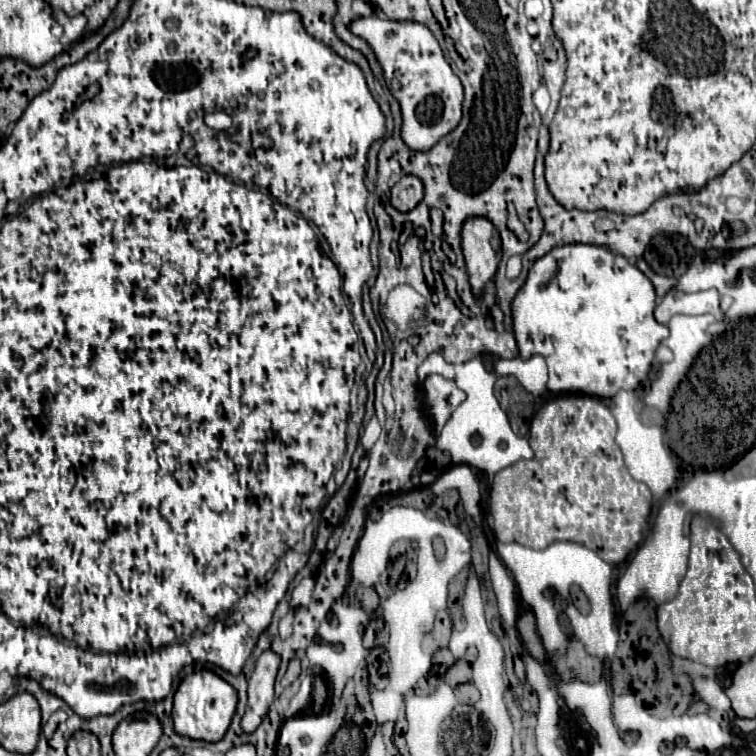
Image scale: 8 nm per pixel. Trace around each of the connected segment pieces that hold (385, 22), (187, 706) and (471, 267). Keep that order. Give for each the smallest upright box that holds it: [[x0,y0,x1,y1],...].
[[349,17,463,151],[171,671,237,743],[461,217,501,297]]

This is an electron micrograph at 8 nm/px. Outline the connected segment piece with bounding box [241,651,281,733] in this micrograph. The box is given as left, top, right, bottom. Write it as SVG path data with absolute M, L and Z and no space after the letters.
M263 651L255 663L255 671L249 679L249 703L241 719L241 727L251 733L259 727L273 703L273 685L277 677L281 657L275 651Z

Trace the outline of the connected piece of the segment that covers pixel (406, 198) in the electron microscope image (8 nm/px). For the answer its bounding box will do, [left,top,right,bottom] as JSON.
[391,175,423,211]

